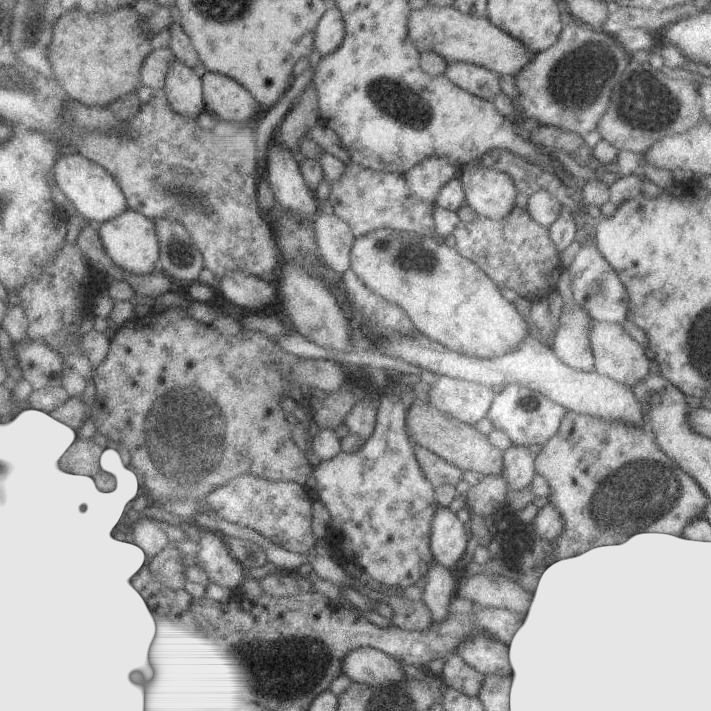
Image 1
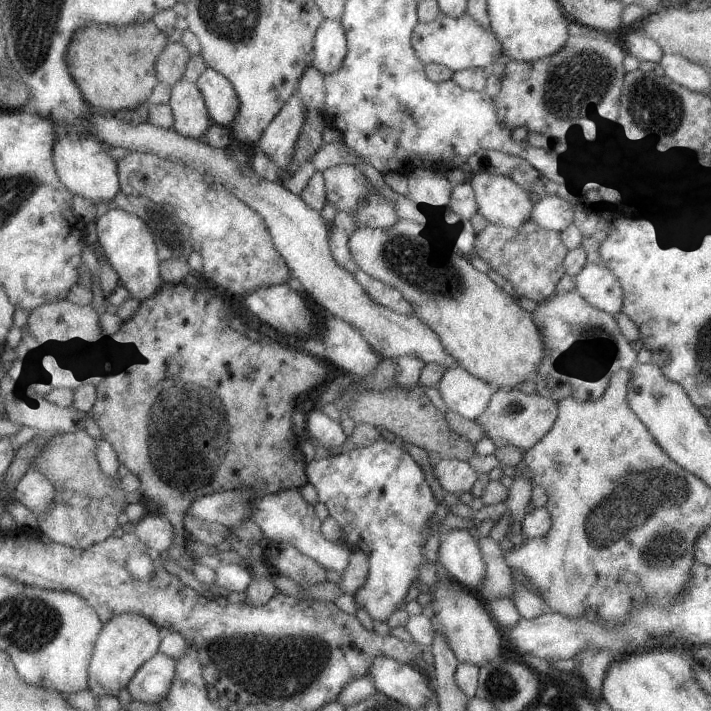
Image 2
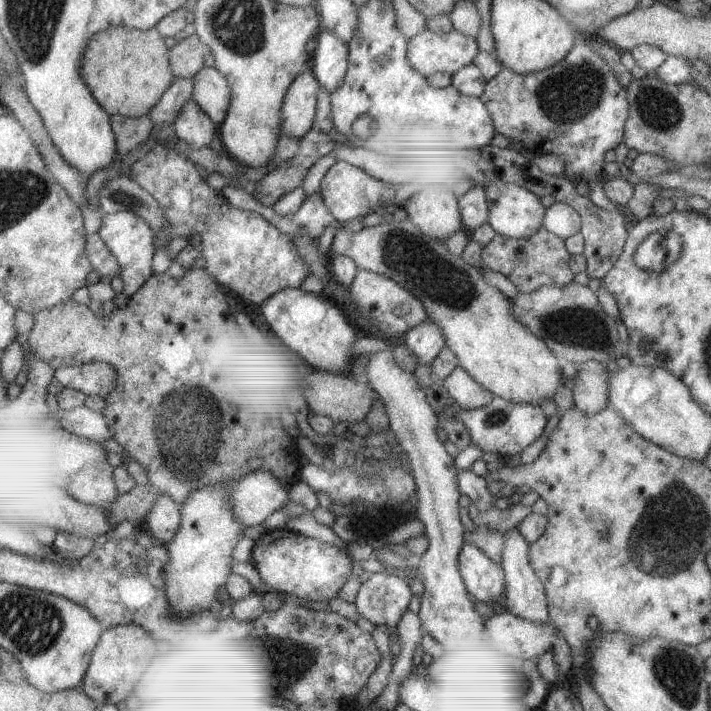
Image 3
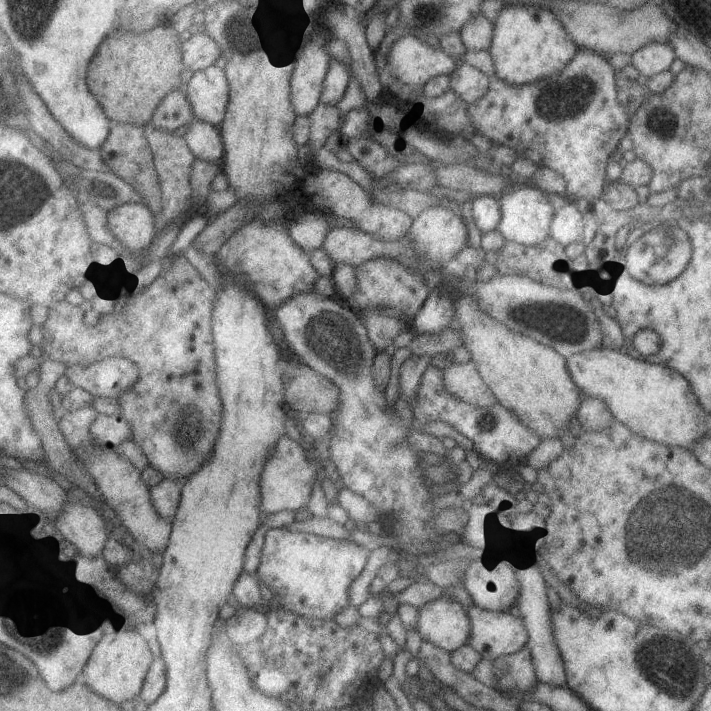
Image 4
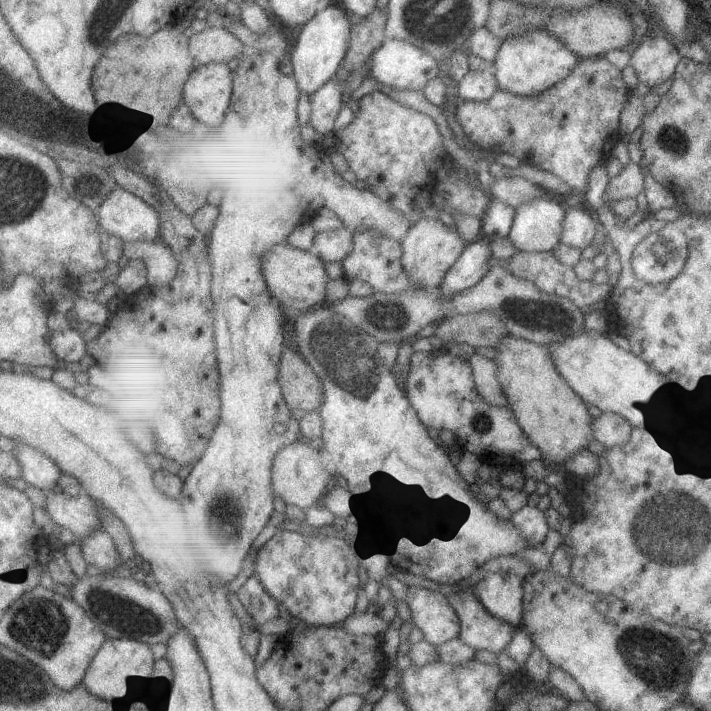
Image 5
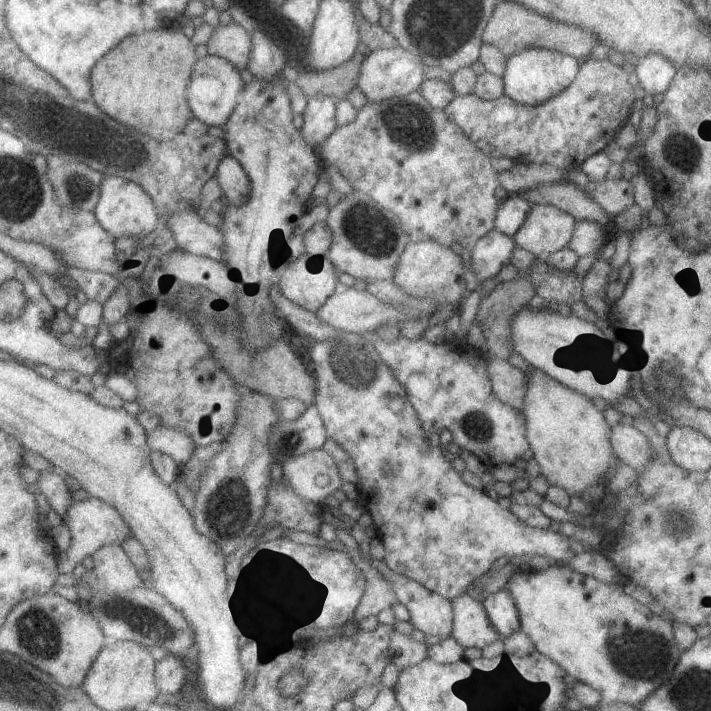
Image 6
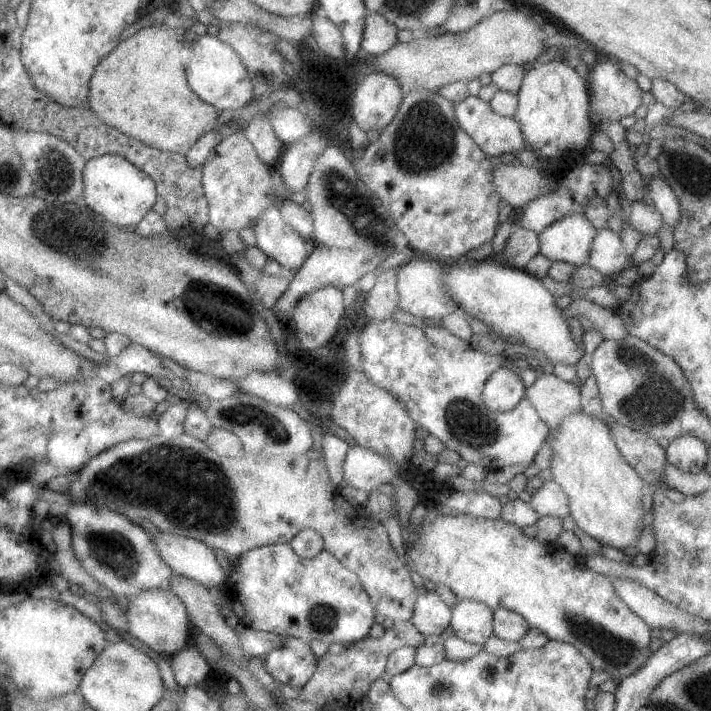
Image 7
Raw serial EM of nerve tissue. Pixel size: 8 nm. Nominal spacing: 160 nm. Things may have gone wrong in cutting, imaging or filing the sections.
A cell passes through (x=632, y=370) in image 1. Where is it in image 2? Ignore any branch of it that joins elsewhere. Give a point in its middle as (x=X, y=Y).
(x=567, y=324)

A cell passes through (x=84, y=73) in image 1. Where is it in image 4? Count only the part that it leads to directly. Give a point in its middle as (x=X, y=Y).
(x=133, y=74)

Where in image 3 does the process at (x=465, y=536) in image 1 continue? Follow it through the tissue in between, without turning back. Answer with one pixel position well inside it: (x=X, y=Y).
(x=484, y=579)

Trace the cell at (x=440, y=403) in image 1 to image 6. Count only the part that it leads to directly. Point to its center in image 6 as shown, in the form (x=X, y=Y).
(x=508, y=382)

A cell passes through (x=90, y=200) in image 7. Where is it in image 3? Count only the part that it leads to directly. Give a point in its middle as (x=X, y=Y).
(x=132, y=239)

